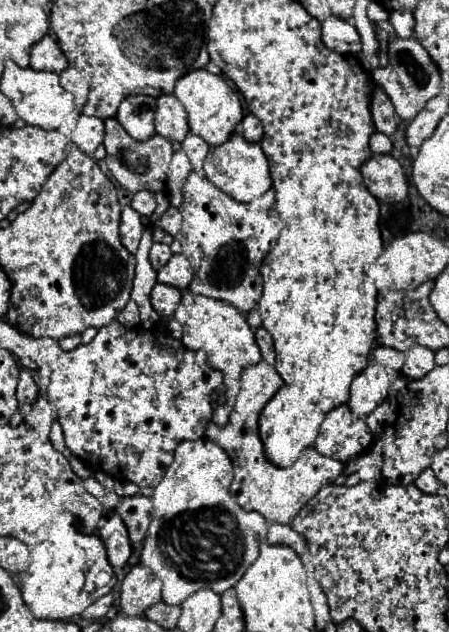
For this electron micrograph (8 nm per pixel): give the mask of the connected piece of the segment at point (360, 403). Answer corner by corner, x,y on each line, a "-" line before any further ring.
371,361
363,371
359,371
351,383
351,399
349,407
355,415
365,417
369,415
383,399
387,399
391,387
391,379
387,375
387,369

